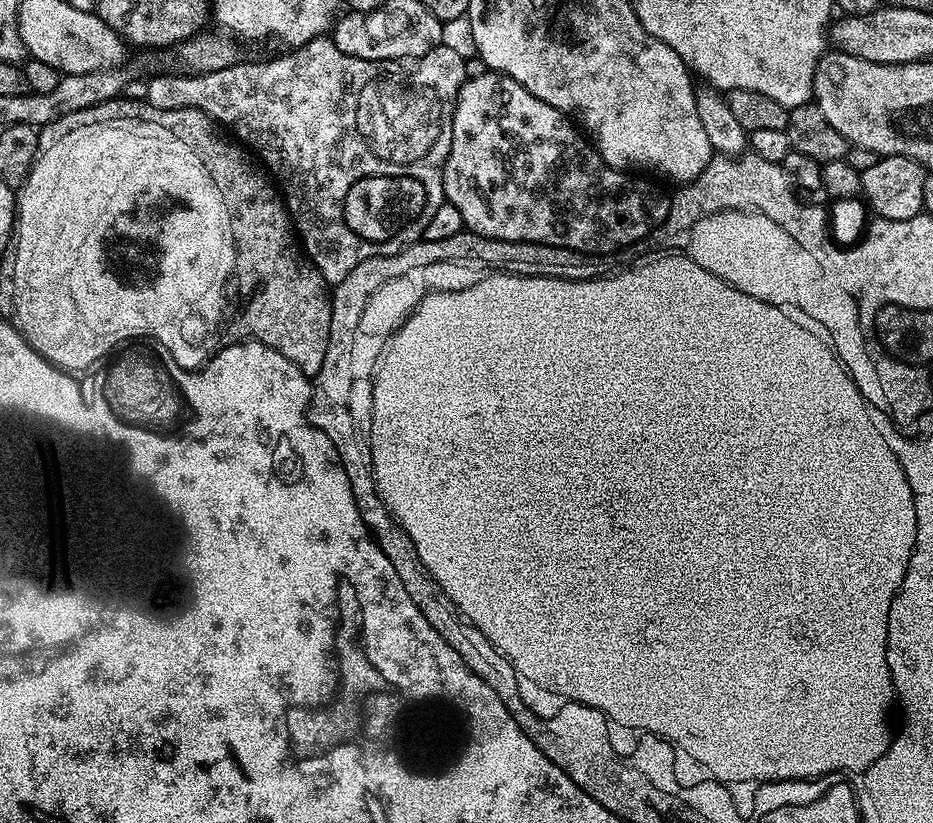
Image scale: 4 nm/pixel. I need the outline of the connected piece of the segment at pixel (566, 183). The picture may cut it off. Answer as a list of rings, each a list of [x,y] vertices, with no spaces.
[[[480,70],[477,76],[469,75],[456,96],[456,109],[452,119],[452,137],[450,138],[450,152],[442,170],[442,186],[444,187],[444,199],[447,203],[457,208],[458,214],[462,214],[462,222],[465,229],[477,232],[479,236],[505,240],[506,242],[534,242],[546,246],[562,246],[570,250],[586,252],[589,256],[607,258],[611,252],[620,252],[639,240],[647,241],[652,232],[663,220],[668,217],[669,193],[664,193],[656,183],[639,175],[624,177],[625,173],[619,168],[612,168],[602,159],[592,147],[591,143],[582,135],[581,129],[564,113],[554,106],[542,102],[542,98],[534,98],[526,86],[514,82],[514,78],[504,76],[500,72]]]

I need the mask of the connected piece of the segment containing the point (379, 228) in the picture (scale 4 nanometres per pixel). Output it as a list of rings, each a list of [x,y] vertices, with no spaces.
[[[366,180],[340,204],[342,228],[346,228],[358,242],[374,248],[396,242],[396,238],[418,224],[424,214],[428,214],[428,190],[414,180]]]

